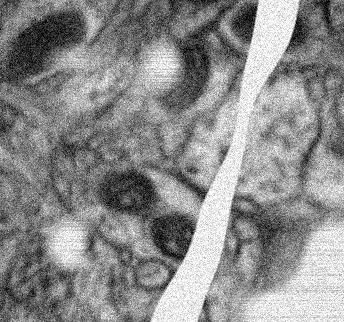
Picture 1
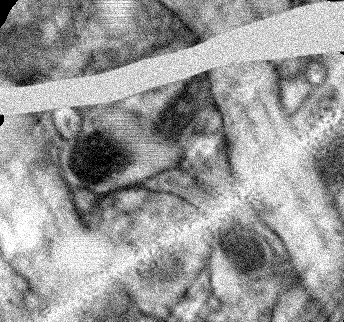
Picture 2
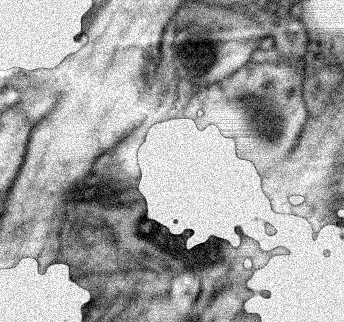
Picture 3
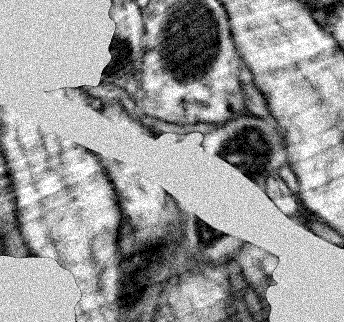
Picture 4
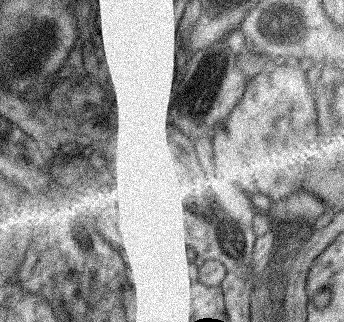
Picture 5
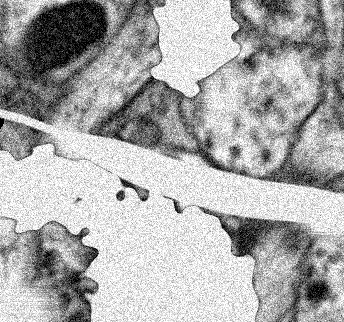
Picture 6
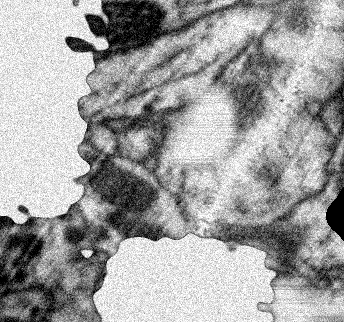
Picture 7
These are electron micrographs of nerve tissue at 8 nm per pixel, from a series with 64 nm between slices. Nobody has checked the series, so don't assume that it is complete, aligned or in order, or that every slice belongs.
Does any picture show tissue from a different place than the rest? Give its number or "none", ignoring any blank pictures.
none

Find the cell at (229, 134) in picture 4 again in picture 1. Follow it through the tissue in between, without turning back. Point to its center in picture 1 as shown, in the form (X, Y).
(140, 209)

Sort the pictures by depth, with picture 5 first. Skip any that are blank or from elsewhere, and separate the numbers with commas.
5, 1, 6, 7, 2, 3, 4

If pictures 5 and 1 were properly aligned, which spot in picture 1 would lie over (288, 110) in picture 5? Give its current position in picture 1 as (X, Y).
(290, 114)

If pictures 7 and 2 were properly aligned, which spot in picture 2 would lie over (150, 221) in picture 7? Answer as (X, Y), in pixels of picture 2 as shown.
(126, 155)

